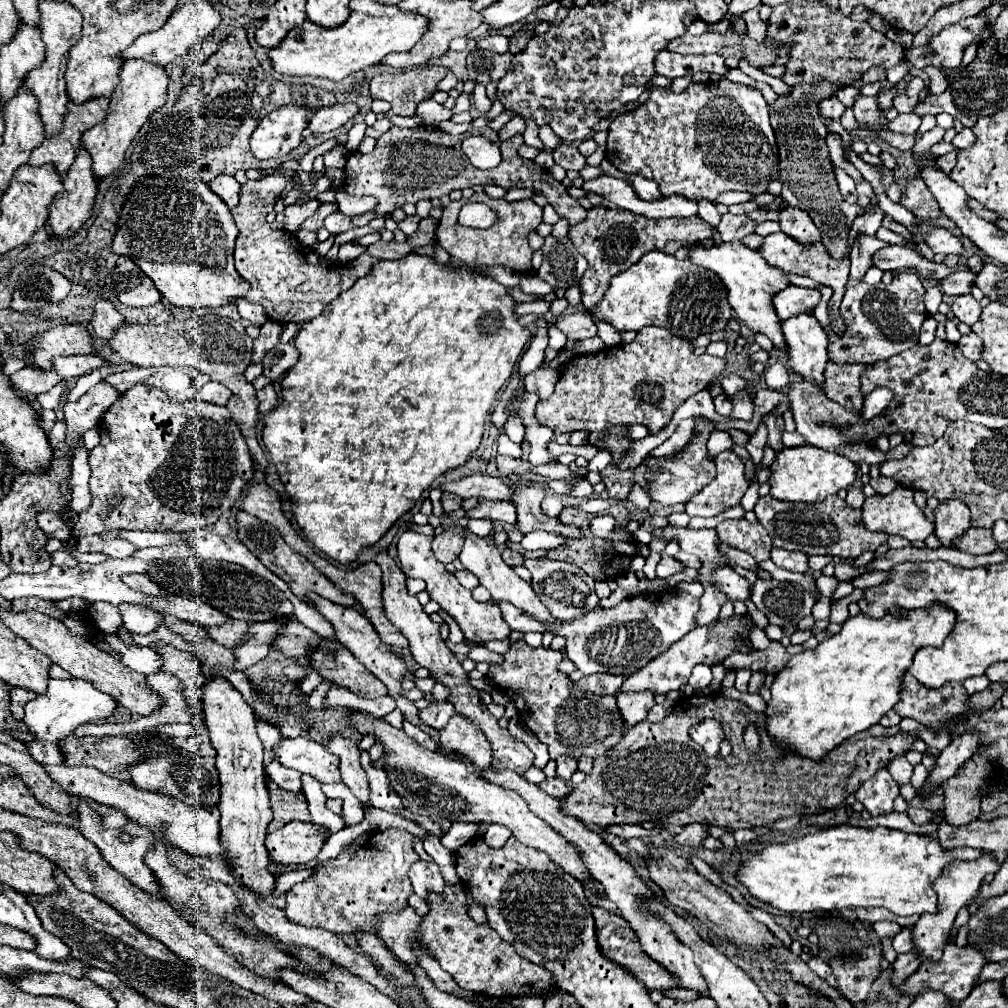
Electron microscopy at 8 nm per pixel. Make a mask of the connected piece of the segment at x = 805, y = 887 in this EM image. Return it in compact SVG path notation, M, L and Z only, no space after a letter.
M840 824L816 834L808 834L800 840L786 844L766 846L762 852L752 856L738 872L742 884L748 886L750 894L762 902L772 904L784 912L814 912L814 910L842 910L842 908L872 908L884 906L898 916L912 916L924 912L936 912L938 900L934 892L934 882L942 876L944 868L952 860L972 862L984 856L976 848L952 848L944 850L940 840L934 836L908 834L890 828L858 828L850 824Z

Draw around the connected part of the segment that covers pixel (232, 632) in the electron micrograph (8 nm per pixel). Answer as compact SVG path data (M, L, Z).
M230 620L230 622L222 624L222 626L206 628L206 632L216 642L220 642L220 644L224 644L228 648L236 648L236 640L240 640L240 636L244 636L244 632L248 632L248 624L242 624L238 620Z

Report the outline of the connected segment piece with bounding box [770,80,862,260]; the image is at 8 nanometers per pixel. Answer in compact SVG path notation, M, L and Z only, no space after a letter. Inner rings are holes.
M818 80L816 84L796 84L788 94L778 96L770 104L770 124L776 132L776 142L780 148L780 178L782 178L782 198L788 206L804 208L814 224L820 228L822 244L834 260L848 258L848 238L858 210L856 204L846 204L840 196L830 154L826 148L826 126L818 112L788 112L788 104L818 104L822 98L830 98L840 90L838 84L830 80Z

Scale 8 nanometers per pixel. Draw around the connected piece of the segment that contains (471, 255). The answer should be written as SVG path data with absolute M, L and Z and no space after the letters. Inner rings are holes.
M476 192L470 198L460 198L456 202L450 202L450 206L444 208L440 226L436 230L436 240L438 244L456 260L460 260L466 266L504 266L516 272L528 272L530 270L530 260L534 250L528 244L528 234L542 222L542 208L534 204L532 200L518 200L518 202L506 202L506 200L496 200L490 198L484 192ZM466 202L484 202L490 208L496 210L498 220L494 226L486 230L478 228L466 228L458 224L458 212Z

